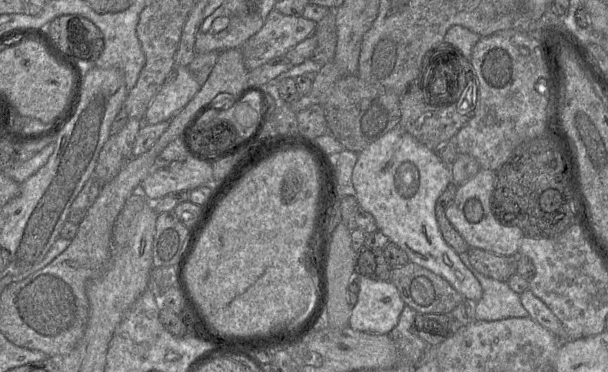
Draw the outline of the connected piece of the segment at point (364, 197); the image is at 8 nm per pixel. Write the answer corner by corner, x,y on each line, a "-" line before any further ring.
397,126
358,153
352,183
359,207
375,218
378,230
404,250
411,262
444,278
465,301
477,302
482,297
482,287
459,255
444,240
435,214
437,199
452,182
449,167
441,161
436,151
427,148
401,126

